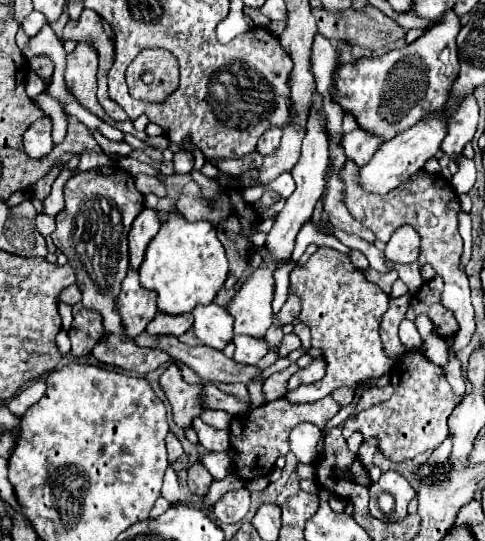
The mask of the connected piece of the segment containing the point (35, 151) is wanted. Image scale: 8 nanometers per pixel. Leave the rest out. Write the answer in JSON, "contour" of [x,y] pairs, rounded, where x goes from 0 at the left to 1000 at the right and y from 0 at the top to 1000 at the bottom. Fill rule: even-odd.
{"contour":[[[95,213],[91,224],[74,224],[58,246],[49,246],[49,275],[58,275],[58,290],[87,294],[111,275],[107,261],[107,220]]]}

